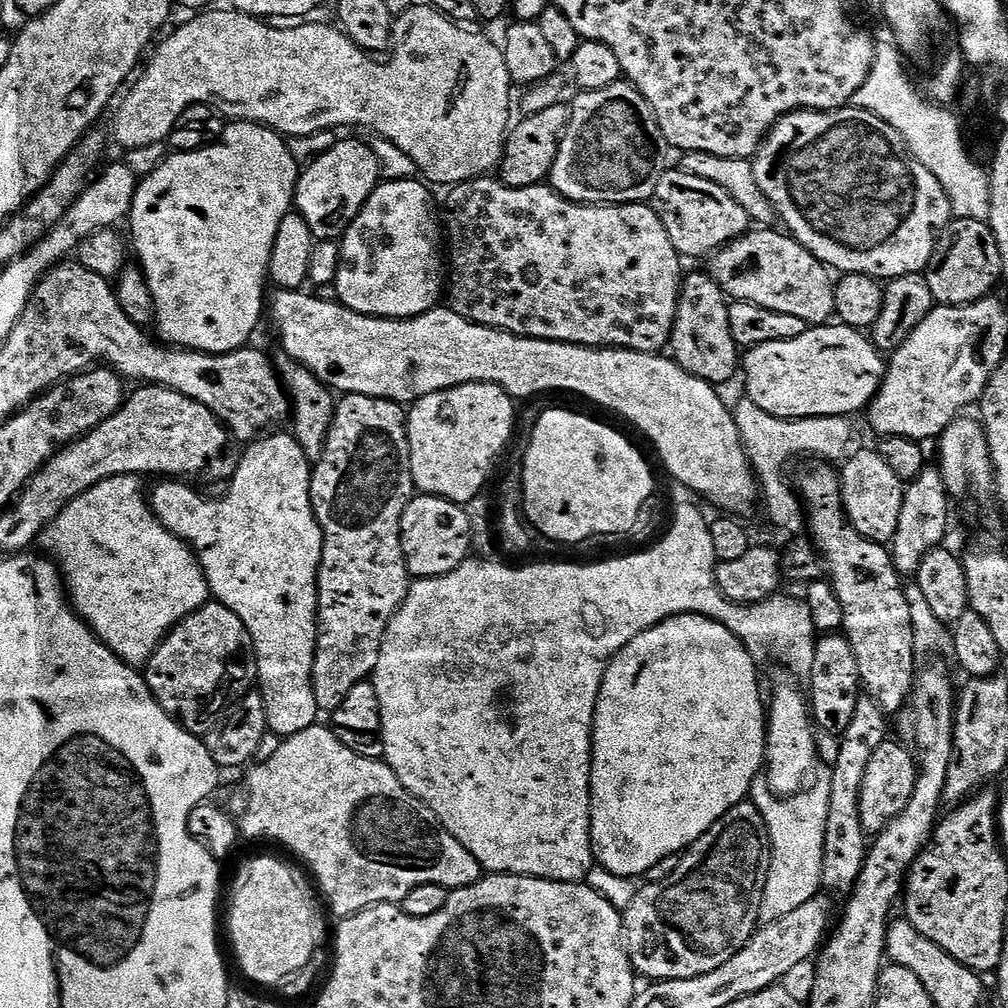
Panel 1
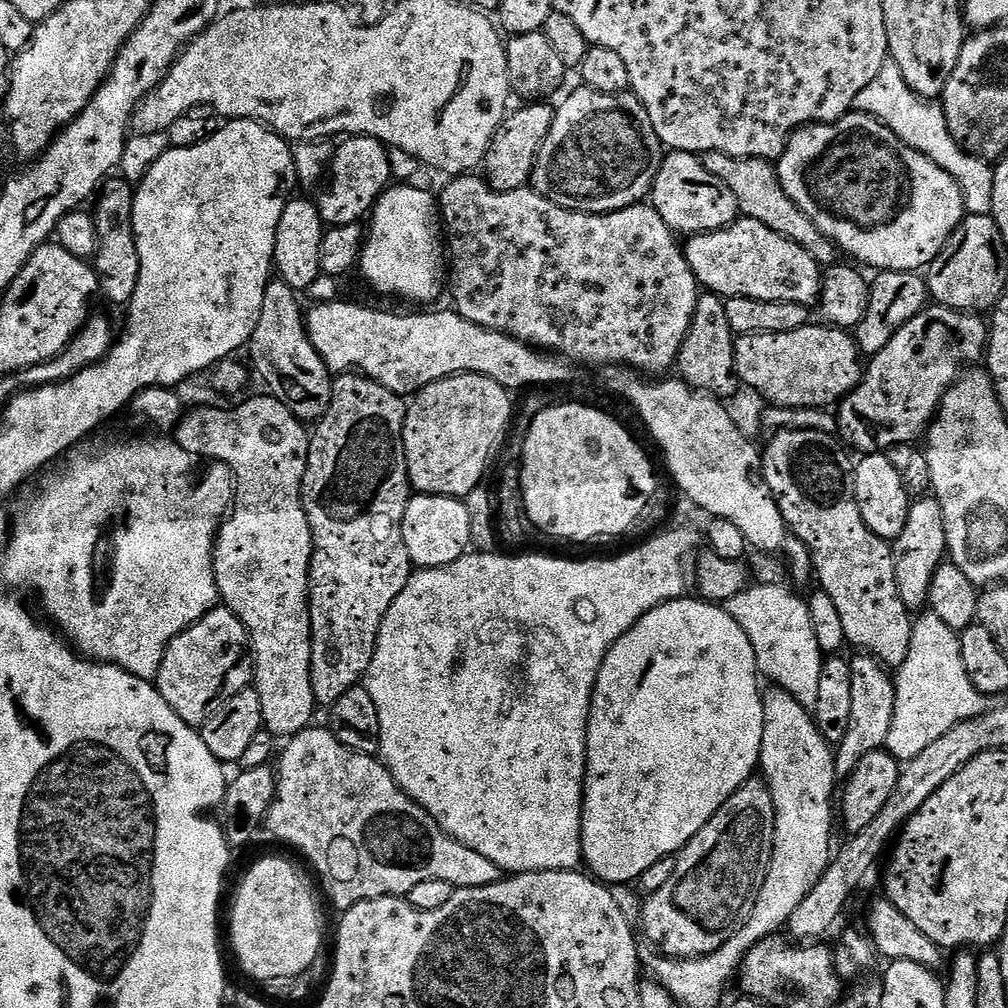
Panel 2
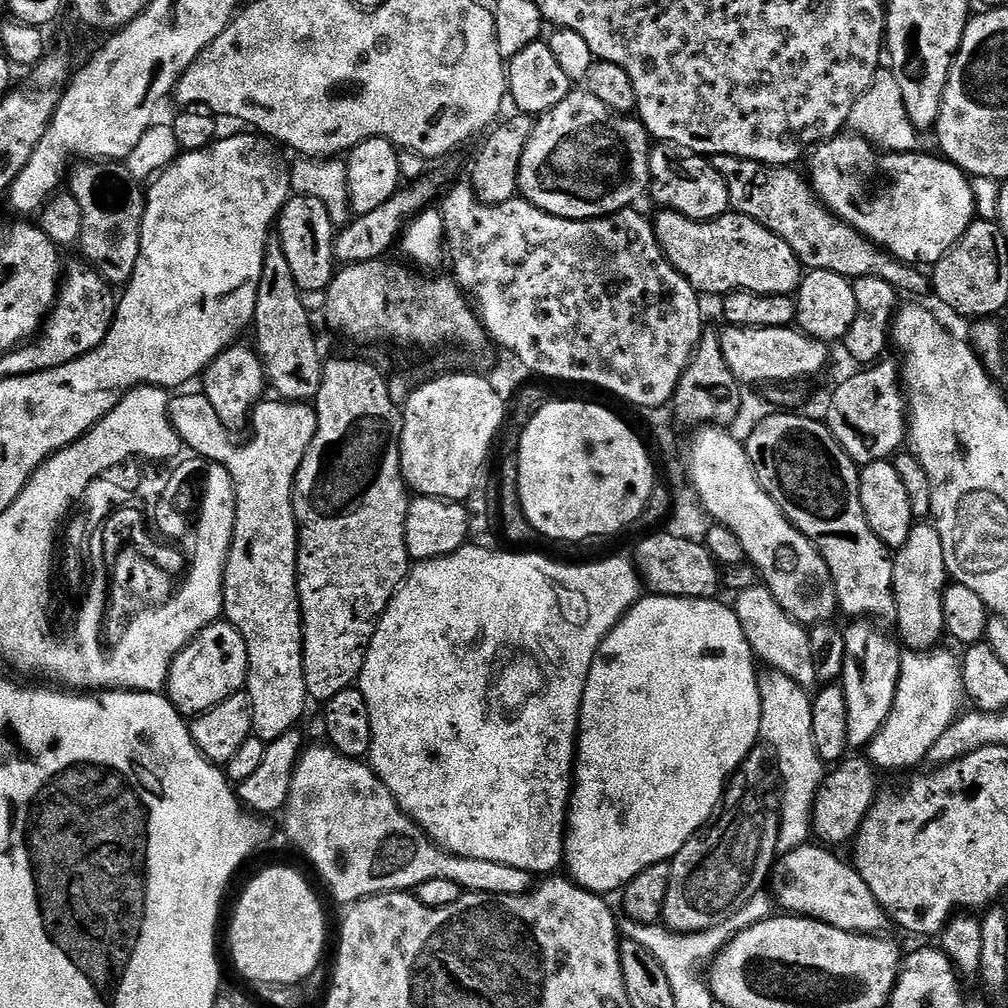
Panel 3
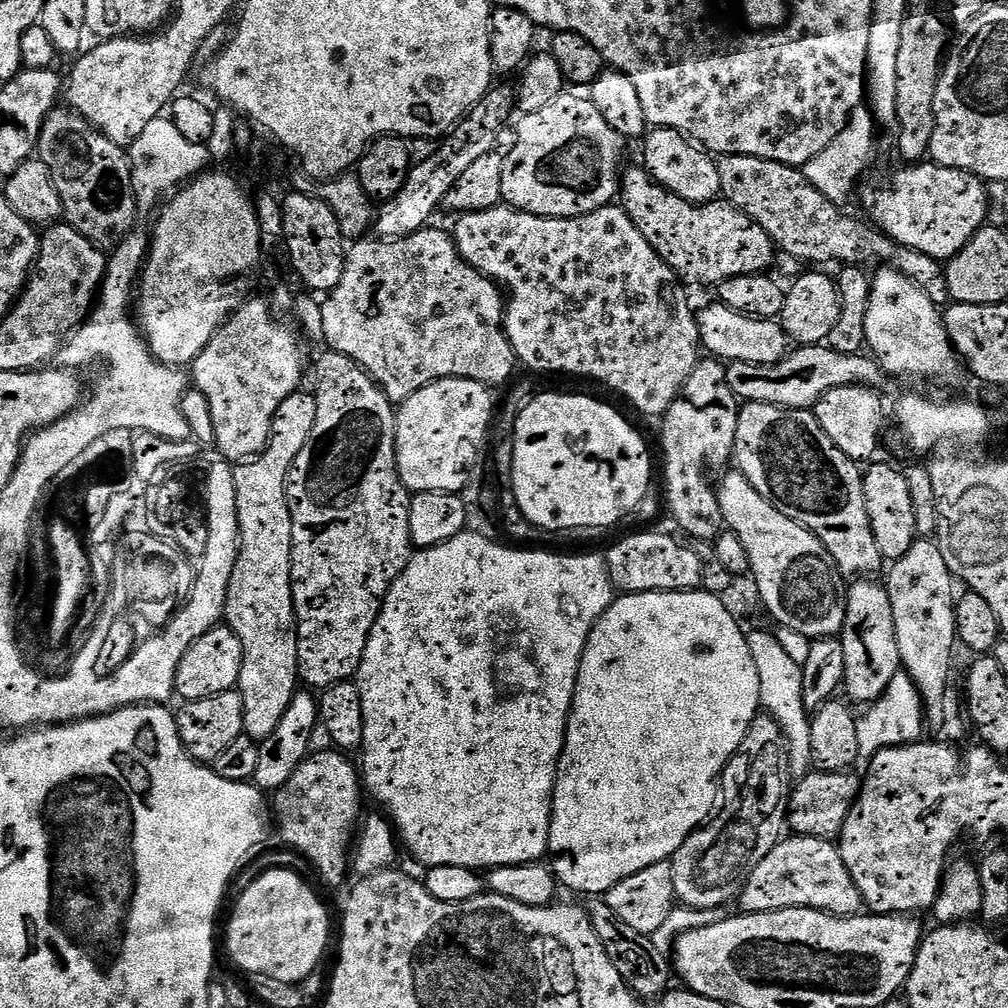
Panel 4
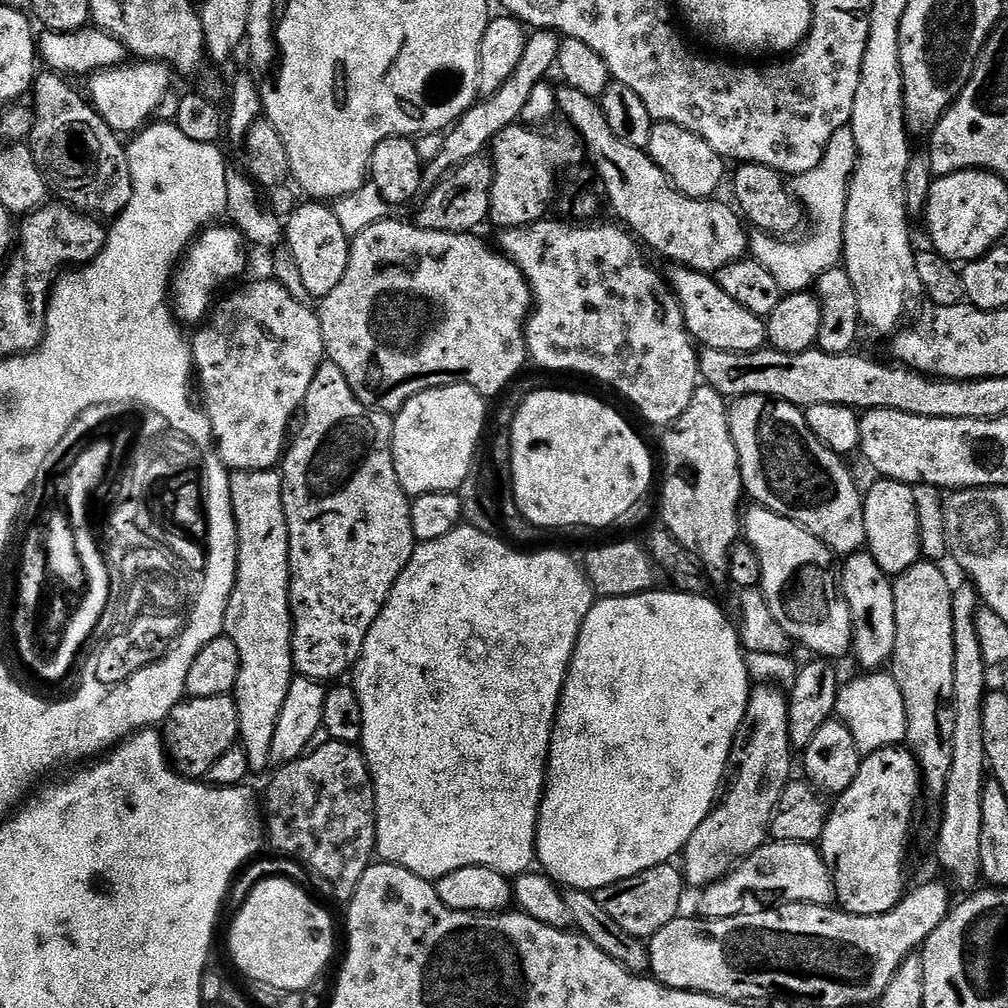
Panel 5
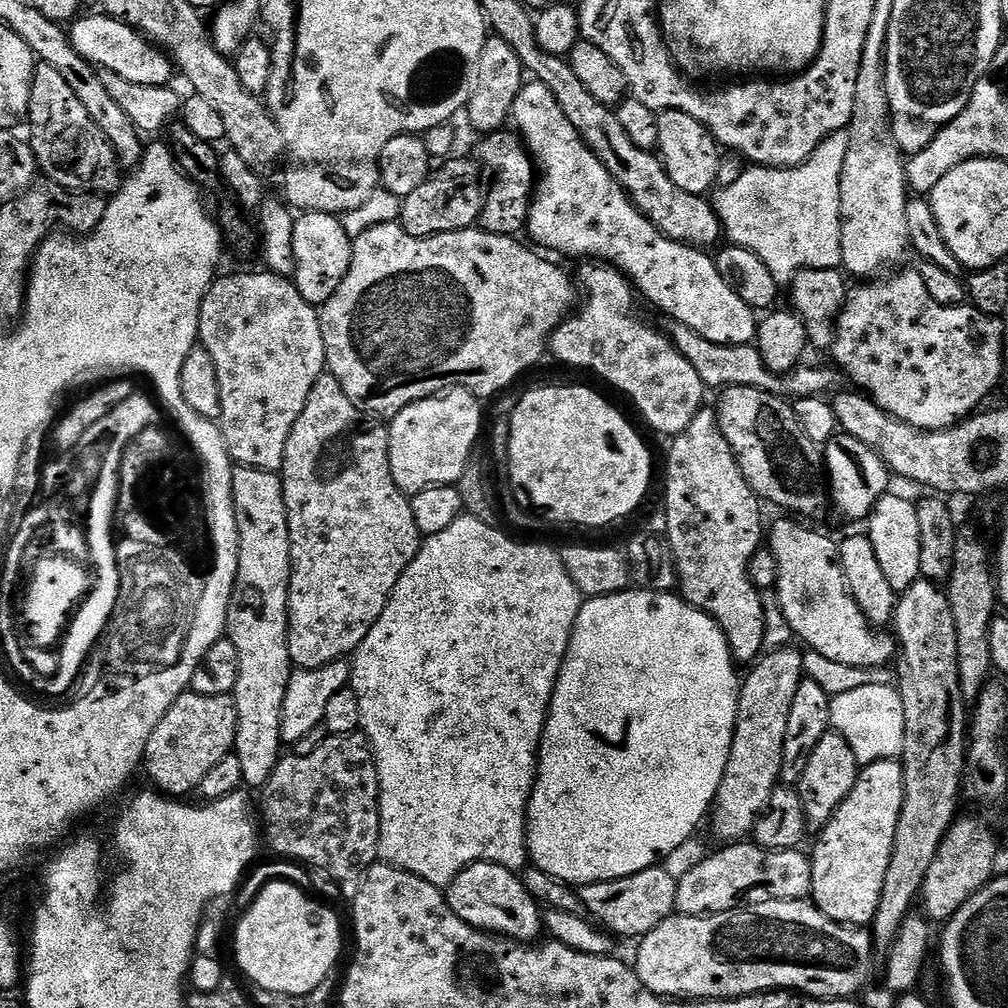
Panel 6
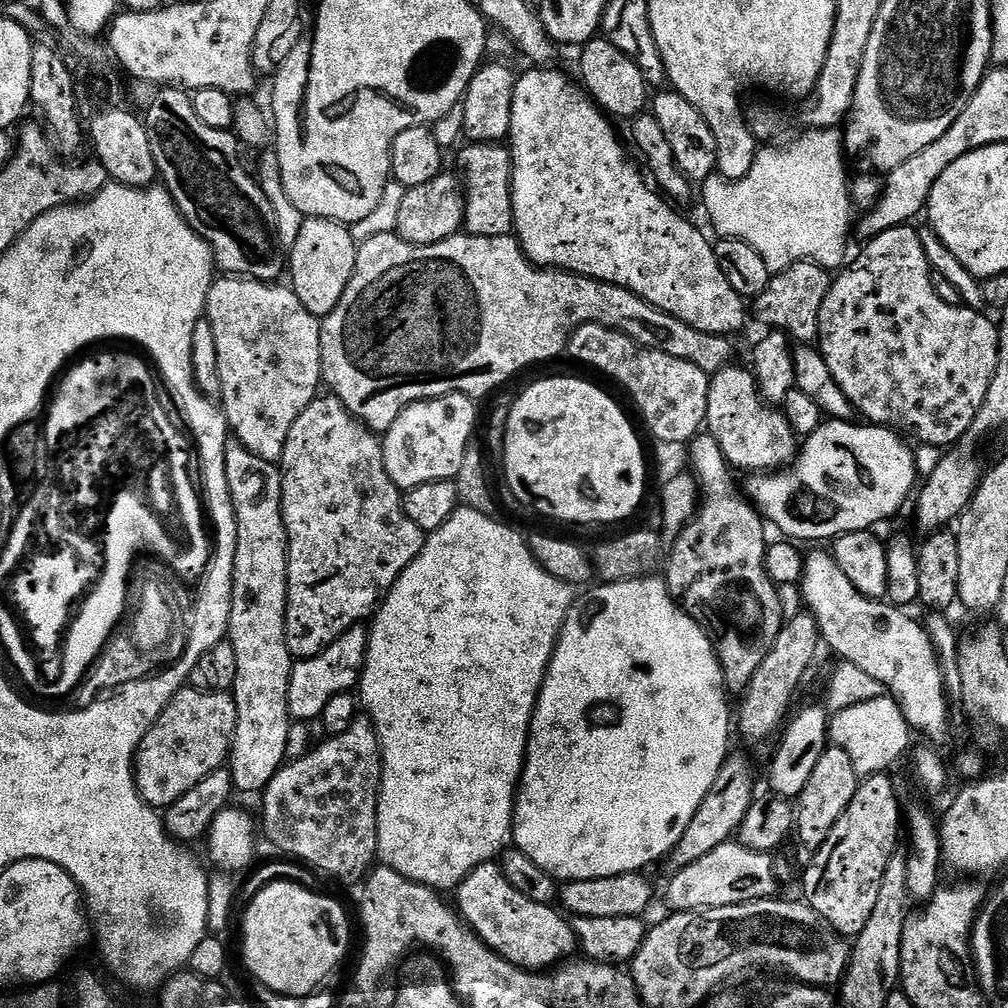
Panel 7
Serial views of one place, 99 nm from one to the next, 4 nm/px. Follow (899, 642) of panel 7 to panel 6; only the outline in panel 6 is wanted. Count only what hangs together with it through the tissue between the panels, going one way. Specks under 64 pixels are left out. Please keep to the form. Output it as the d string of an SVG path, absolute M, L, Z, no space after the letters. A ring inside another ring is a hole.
M784 518L776 525L771 525L766 536L767 547L771 548L774 562L778 566L778 580L774 589L774 597L780 603L780 612L788 623L788 628L801 640L801 645L809 644L822 659L829 665L834 663L845 663L846 666L862 668L883 668L893 663L898 652L898 645L887 631L872 625L858 610L858 602L848 589L848 583L844 577L844 571L840 565L840 549L837 541L807 528L807 523L797 522L792 518Z

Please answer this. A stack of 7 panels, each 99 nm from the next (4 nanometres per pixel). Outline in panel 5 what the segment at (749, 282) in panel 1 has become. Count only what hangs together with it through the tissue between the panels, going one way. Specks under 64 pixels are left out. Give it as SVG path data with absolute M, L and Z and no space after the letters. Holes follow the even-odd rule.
M567 86L557 87L555 93L559 115L569 120L567 123L571 131L576 133L584 145L587 159L590 164L592 160L596 167L604 183L604 192L608 195L608 204L616 211L615 219L645 249L653 248L658 255L672 260L668 262L673 265L709 274L749 255L749 229L741 213L731 203L723 204L720 198L699 200L682 194L668 181L666 174L662 174L645 149L622 142L622 138L610 130L610 122L606 122L606 114L600 108L599 99L578 94L578 90Z

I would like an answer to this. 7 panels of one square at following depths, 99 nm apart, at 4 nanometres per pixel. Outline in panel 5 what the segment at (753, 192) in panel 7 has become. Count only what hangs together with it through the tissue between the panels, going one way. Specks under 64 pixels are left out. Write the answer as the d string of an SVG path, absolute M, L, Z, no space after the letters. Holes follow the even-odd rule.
M843 128L838 130L838 134L834 134L834 138L830 138L830 146L822 162L818 162L814 170L795 177L794 195L804 205L810 224L812 220L812 233L809 234L808 240L777 238L759 230L751 233L751 259L757 260L759 264L766 266L766 270L770 270L770 275L777 280L778 286L785 294L809 291L815 285L817 278L826 274L826 270L841 267L844 255L848 183L852 181L857 158L858 142L854 142L852 129Z

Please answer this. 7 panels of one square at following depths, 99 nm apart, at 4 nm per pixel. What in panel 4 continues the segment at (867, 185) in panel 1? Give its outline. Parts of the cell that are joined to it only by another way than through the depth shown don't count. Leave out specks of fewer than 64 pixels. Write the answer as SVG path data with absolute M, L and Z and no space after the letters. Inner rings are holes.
M921 162L915 166L901 167L901 169L901 172L893 178L892 185L890 185L889 188L882 189L872 200L873 218L871 217L871 219L874 221L875 227L879 229L887 239L893 240L896 244L901 244L907 248L913 248L922 254L930 254L930 258L941 262L951 260L953 256L958 255L958 253L972 241L976 232L979 232L981 228L985 227L988 219L988 190L985 181L981 180L978 176L972 175L971 172L963 172L957 168L943 168L942 165L933 164L931 162Z

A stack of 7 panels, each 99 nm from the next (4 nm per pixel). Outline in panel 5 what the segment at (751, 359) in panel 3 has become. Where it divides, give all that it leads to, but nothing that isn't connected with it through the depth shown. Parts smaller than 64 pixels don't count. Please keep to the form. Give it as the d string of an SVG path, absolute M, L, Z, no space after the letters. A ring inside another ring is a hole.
M679 266L669 269L666 279L676 293L688 332L697 345L723 352L759 352L765 347L768 339L765 321L738 306L738 302L734 302L734 298L730 298L730 294L726 294L709 273Z

